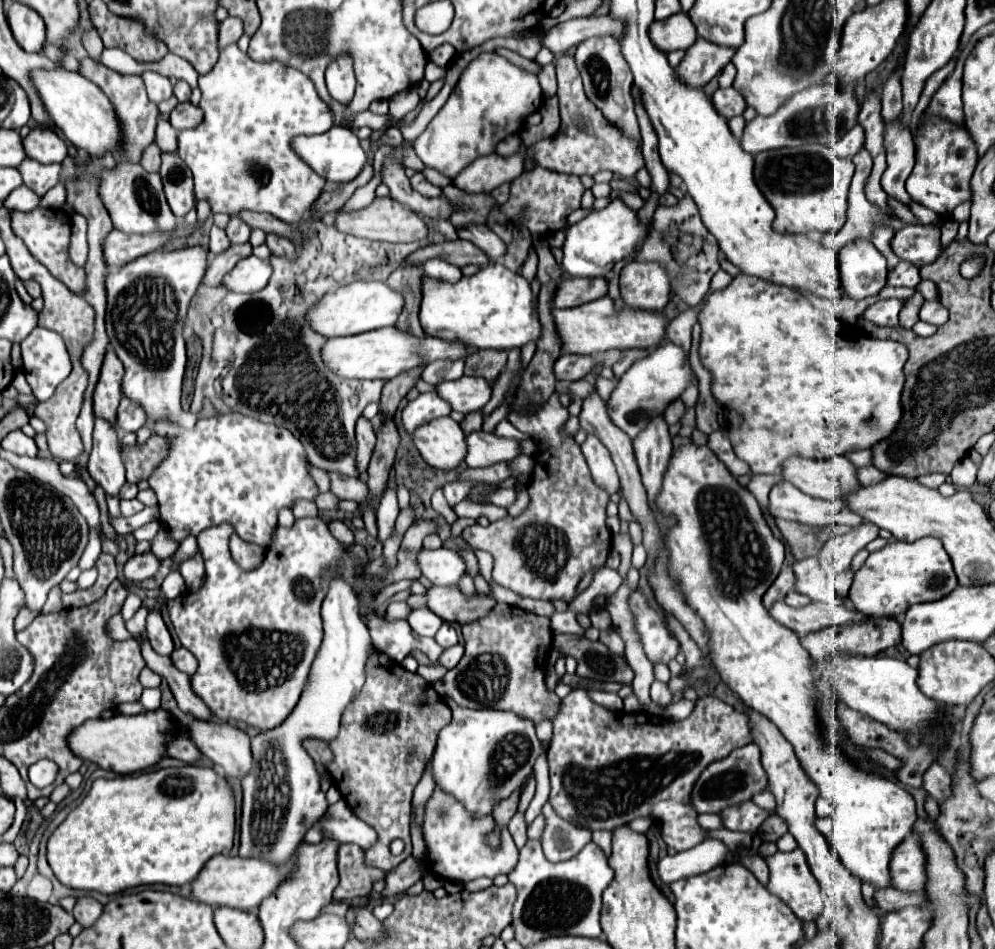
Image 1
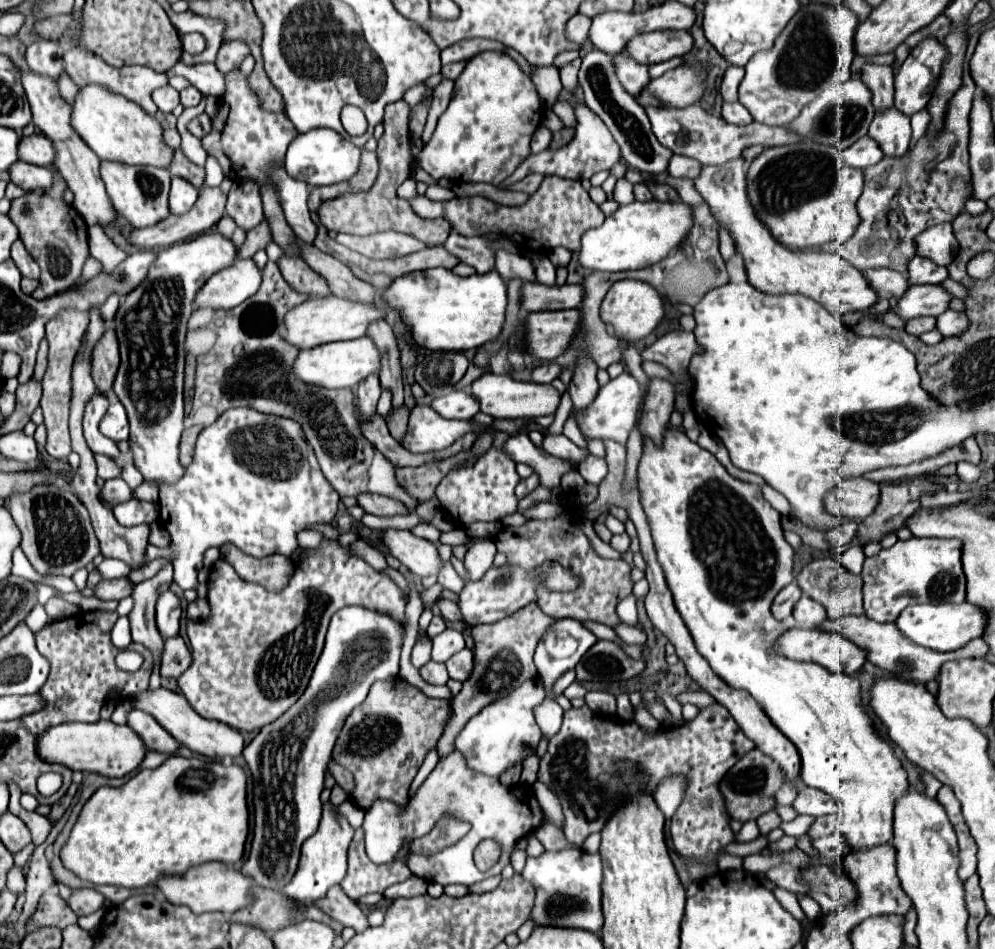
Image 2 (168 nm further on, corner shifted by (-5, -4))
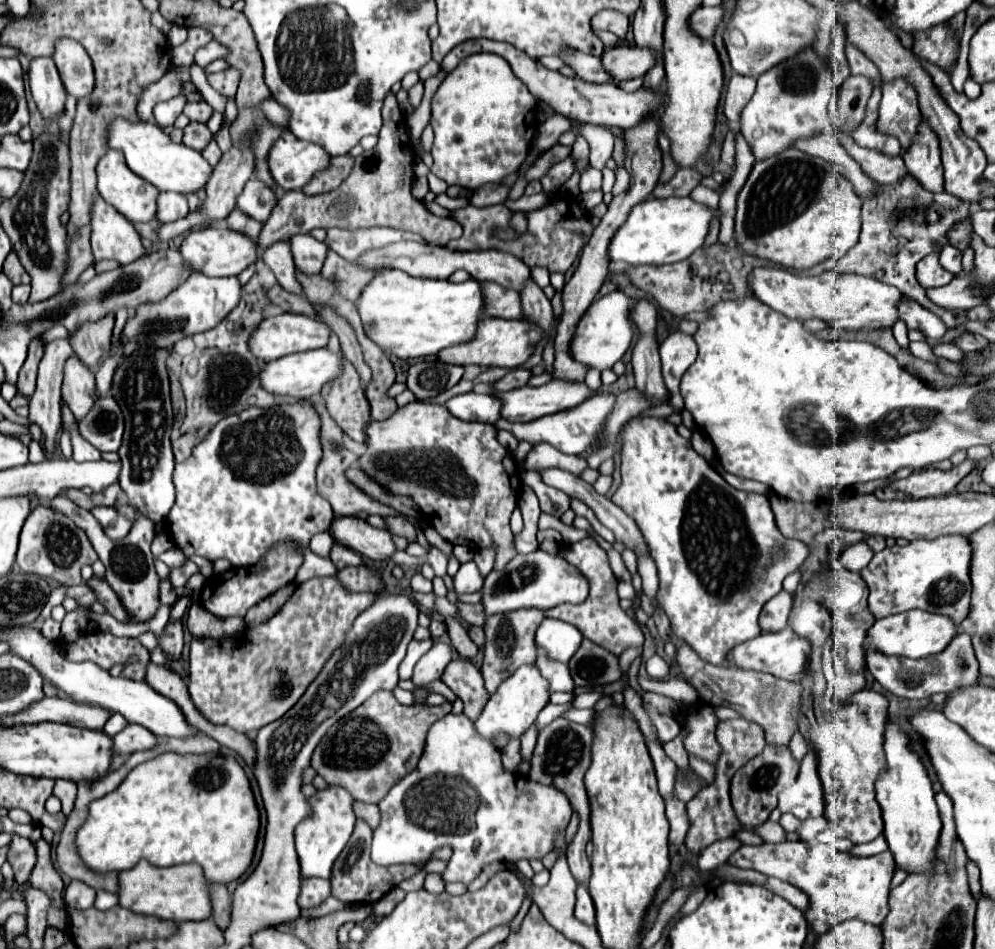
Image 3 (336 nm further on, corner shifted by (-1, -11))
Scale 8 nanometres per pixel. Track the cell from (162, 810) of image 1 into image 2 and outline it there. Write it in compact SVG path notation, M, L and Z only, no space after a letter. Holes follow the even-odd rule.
M169 756L159 768L155 770L139 770L127 784L119 786L119 788L111 788L111 786L103 786L99 788L83 806L71 836L67 840L67 844L63 846L61 858L63 864L73 870L79 878L89 880L93 884L113 884L113 886L123 886L123 888L143 888L147 884L153 884L161 874L183 874L187 872L191 866L203 864L203 862L225 862L225 864L235 864L243 858L243 850L245 850L245 840L249 834L249 808L247 808L247 776L243 772L241 766L237 764L229 764L223 766L221 762L205 762L199 758L183 758L183 756Z

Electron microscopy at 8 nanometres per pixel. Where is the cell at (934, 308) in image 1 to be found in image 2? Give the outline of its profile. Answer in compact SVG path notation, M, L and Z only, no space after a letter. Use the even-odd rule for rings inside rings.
M947 310L941 316L937 316L937 330L943 336L961 336L967 328L969 328L969 320L963 312L955 312L955 310Z

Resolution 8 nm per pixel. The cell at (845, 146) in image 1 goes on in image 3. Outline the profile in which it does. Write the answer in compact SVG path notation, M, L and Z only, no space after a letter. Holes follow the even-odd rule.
M851 139L851 143L843 143L843 147L859 163L861 171L875 183L895 183L897 179L901 179L907 173L901 157L889 157L875 149L859 147L853 139Z

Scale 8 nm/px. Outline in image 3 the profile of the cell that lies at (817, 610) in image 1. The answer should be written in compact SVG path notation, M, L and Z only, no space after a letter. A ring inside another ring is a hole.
M959 633L951 645L939 655L927 659L909 659L909 657L893 657L879 651L867 651L865 645L865 665L867 671L893 695L905 699L929 699L933 693L951 693L957 687L973 685L979 677L979 663L973 655L971 639L965 633Z

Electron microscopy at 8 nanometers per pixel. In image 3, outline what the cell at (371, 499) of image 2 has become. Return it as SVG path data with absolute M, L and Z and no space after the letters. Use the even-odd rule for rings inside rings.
M397 515L397 517L383 517L383 519L387 525L387 531L391 531L393 535L403 535L403 537L415 541L415 527L411 521L407 521L407 517Z

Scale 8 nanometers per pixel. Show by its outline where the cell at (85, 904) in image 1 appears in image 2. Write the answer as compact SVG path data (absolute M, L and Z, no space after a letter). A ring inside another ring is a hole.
M77 888L77 890L73 890L73 894L67 902L77 916L87 916L87 914L93 914L95 910L103 908L103 900L105 900L103 894L99 894L93 888Z

